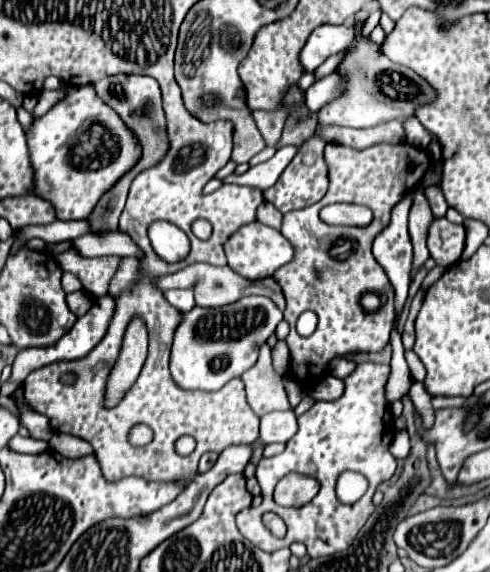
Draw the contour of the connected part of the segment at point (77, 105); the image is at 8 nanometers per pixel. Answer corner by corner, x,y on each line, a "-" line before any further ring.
91,84
69,86
65,100
55,104
43,118
35,118
27,132
27,146
31,150
31,168
35,170
33,194
51,202
59,220
87,218
103,192
107,192
127,170
131,170
141,156
135,134
127,130
121,118
95,96

